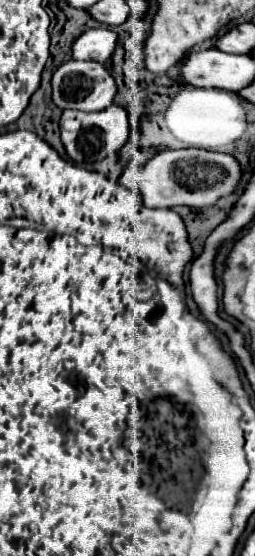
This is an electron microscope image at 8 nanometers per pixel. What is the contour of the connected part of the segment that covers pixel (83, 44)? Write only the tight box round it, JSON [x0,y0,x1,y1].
[73,27,117,63]

